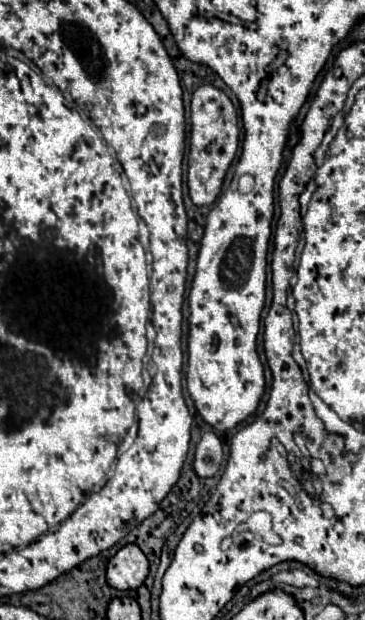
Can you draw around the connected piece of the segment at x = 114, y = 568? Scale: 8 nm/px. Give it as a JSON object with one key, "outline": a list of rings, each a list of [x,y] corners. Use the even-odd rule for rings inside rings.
{"outline":[[[137,545],[121,547],[107,565],[107,583],[115,589],[129,591],[137,589],[149,573],[149,563],[145,553]]]}

